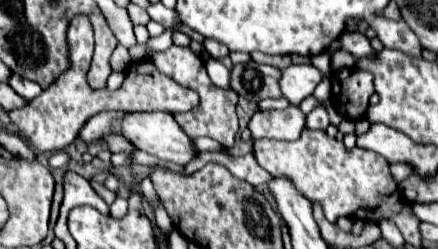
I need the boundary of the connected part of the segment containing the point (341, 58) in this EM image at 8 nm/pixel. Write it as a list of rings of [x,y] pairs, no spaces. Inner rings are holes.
[[[340,50],[336,53],[329,53],[330,61],[336,71],[342,68],[354,67],[357,62],[357,58],[353,57],[347,51]]]

